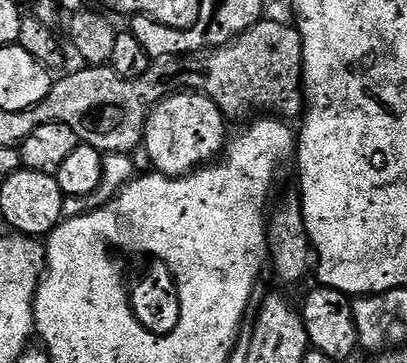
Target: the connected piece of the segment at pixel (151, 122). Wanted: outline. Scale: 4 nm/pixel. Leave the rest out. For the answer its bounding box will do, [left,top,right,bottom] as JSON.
[144,93,228,177]

